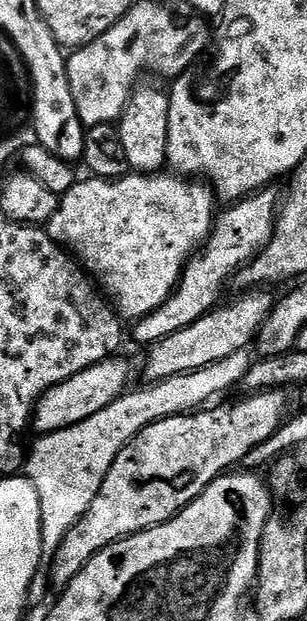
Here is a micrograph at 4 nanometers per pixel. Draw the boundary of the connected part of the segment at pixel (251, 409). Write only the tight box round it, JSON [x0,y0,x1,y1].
[50,391,287,591]

